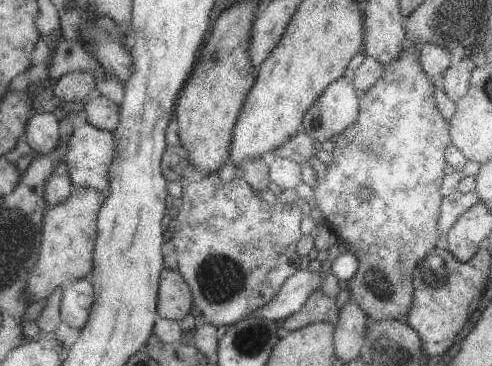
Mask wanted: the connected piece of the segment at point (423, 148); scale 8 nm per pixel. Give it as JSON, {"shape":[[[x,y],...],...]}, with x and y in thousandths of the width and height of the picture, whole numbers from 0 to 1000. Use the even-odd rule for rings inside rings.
{"shape":[[[843,115],[827,120],[823,131],[815,131],[807,142],[807,153],[799,164],[791,164],[787,175],[774,175],[778,197],[774,208],[762,219],[762,230],[754,240],[746,240],[742,251],[730,257],[730,306],[726,306],[726,322],[713,344],[705,344],[697,361],[681,366],[677,372],[677,415],[673,415],[673,443],[669,448],[657,448],[661,454],[661,475],[657,486],[644,486],[640,475],[640,497],[632,514],[636,525],[636,563],[640,574],[648,574],[652,596],[657,596],[657,617],[665,617],[677,645],[681,645],[681,667],[685,656],[693,661],[693,672],[701,678],[705,694],[717,694],[726,705],[726,749],[705,770],[705,803],[709,803],[709,825],[722,831],[738,858],[742,869],[750,874],[815,874],[827,852],[831,852],[831,836],[835,836],[835,814],[839,814],[839,738],[843,727],[852,721],[852,710],[860,710],[892,661],[892,563],[896,563],[896,530],[892,530],[892,514],[896,514],[896,492],[904,486],[900,475],[900,454],[904,454],[904,404],[917,399],[917,377],[913,377],[913,333],[900,328],[900,317],[892,311],[888,301],[888,279],[884,279],[884,240],[872,219],[872,208],[860,197],[860,186],[852,180],[852,126],[843,126]],[[734,508],[746,508],[754,525],[754,541],[746,552],[730,552],[722,536],[730,525]]]}

